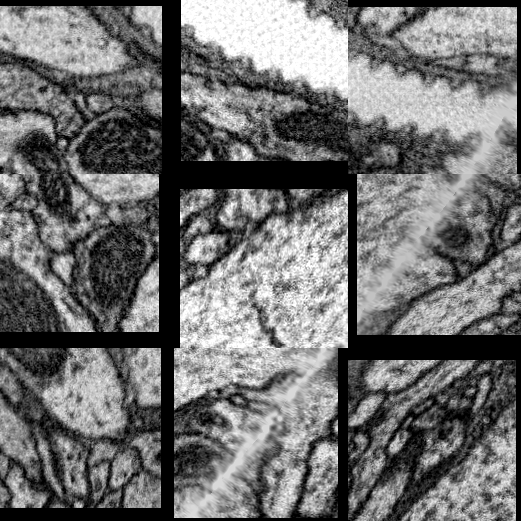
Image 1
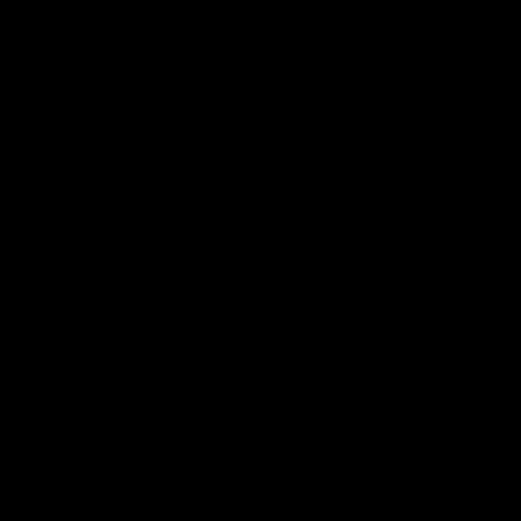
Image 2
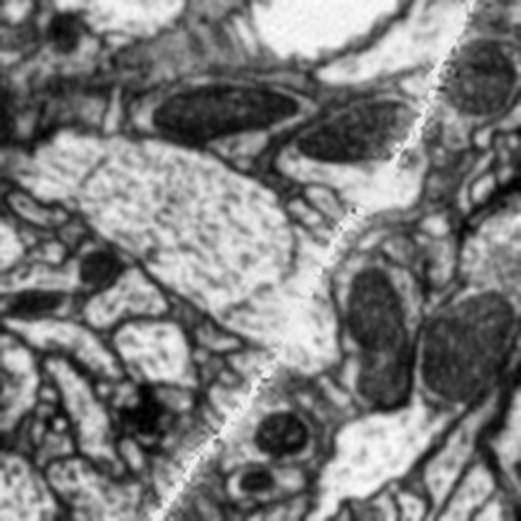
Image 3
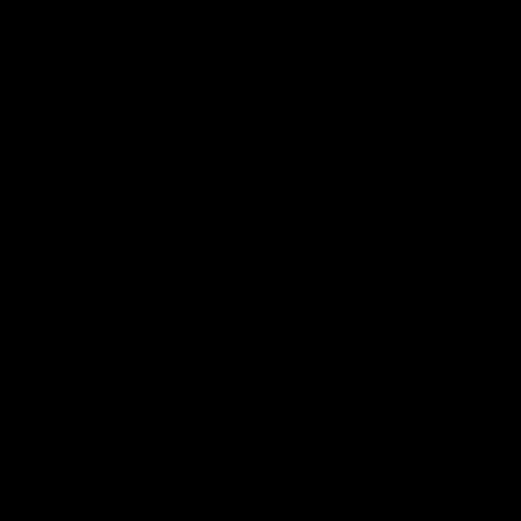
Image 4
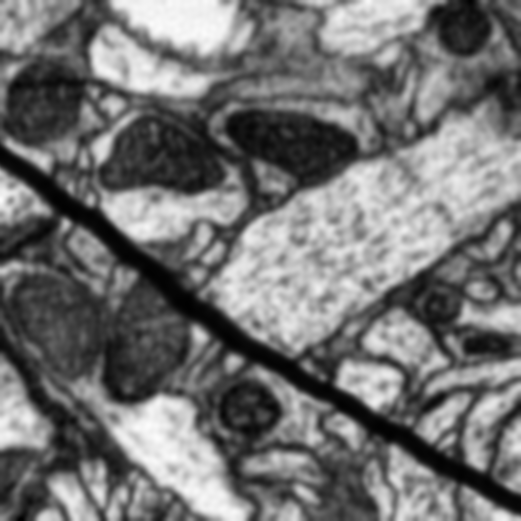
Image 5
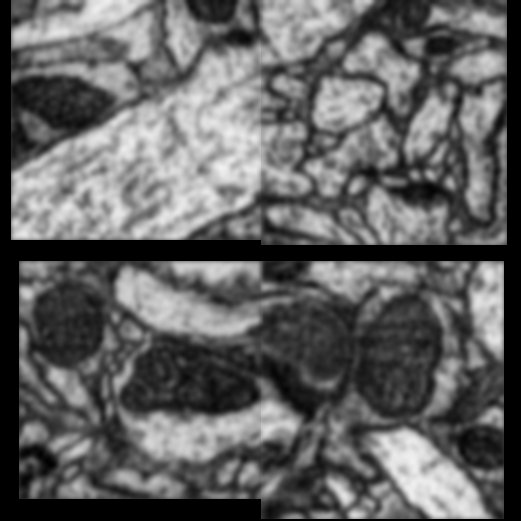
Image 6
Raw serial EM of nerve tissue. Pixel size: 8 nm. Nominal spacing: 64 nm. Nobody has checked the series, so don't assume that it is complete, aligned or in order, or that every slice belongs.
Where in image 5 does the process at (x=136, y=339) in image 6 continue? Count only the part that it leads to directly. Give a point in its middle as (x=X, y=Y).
(x=112, y=105)

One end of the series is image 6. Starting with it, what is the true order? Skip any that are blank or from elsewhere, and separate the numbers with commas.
6, 5, 3, 1

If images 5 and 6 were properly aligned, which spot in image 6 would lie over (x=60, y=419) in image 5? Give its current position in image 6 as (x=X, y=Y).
(x=300, y=422)

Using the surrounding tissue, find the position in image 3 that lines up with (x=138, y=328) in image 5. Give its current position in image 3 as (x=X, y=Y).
(x=393, y=358)

